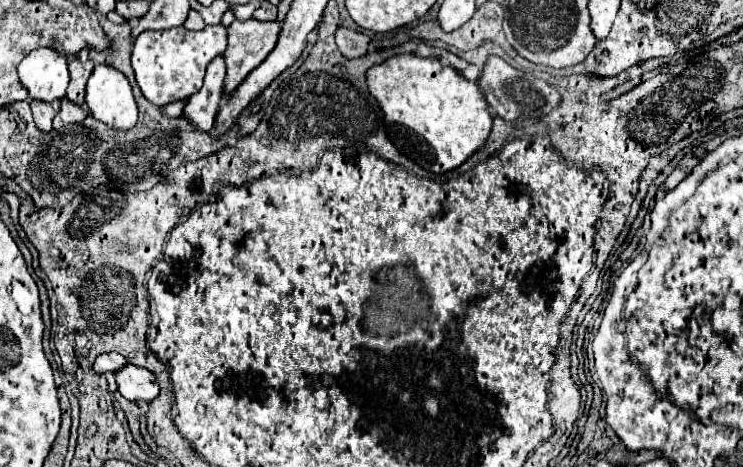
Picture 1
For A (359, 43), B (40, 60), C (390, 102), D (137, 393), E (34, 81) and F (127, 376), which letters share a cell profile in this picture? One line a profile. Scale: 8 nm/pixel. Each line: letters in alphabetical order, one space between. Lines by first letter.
A
B E
C
D F

